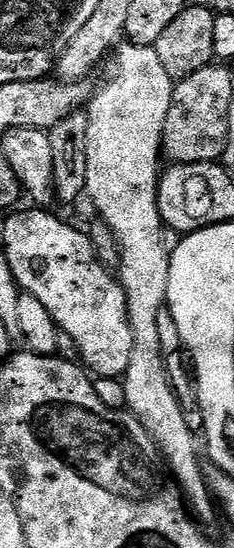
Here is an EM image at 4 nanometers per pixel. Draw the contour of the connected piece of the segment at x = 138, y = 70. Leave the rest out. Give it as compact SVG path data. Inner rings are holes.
M119 45L113 51L114 63L110 66L110 79L99 90L93 91L85 107L88 116L88 176L85 197L90 198L91 204L98 209L97 217L106 222L115 234L119 246L120 262L116 274L126 297L128 324L132 332L132 352L122 382L126 397L125 409L150 433L159 452L162 453L162 460L166 463L173 481L177 482L178 489L182 492L185 505L192 511L195 519L203 520L202 518L212 517L214 510L216 514L216 506L211 501L212 495L206 484L204 466L198 463L198 446L194 443L195 431L190 429L184 416L179 395L174 395L174 390L170 387L170 378L166 375L167 359L160 348L160 328L156 328L158 312L166 306L171 255L169 249L165 250L162 247L164 223L158 211L158 162L160 163L162 150L164 120L168 120L168 108L172 104L176 82L168 76L168 72L164 72L164 64L160 64L160 56L156 56L153 46L125 45Z

